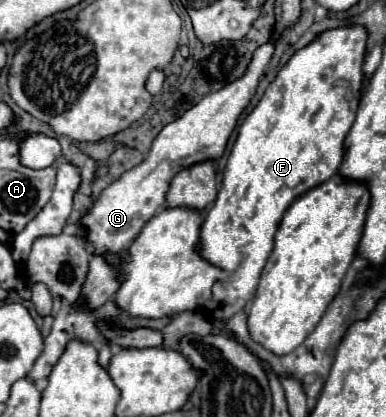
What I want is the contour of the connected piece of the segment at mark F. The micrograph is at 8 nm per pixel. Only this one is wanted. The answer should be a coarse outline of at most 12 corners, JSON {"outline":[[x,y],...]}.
{"outline":[[366,28],[298,50],[246,116],[198,254],[228,272],[206,318],[254,296],[288,206],[330,180]]}

